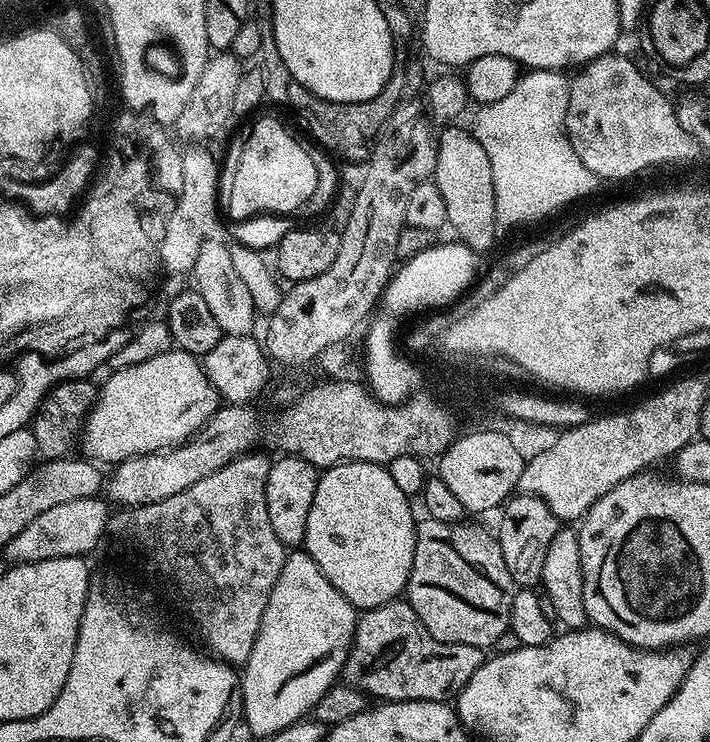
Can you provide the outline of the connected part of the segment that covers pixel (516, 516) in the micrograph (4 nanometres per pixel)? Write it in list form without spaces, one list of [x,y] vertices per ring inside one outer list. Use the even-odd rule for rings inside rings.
[[[516,494],[503,505],[500,516],[500,532],[498,539],[502,558],[506,558],[506,570],[514,578],[514,582],[520,588],[532,588],[540,584],[542,564],[546,562],[546,550],[550,542],[554,542],[554,534],[562,526],[562,522],[537,496]],[[504,512],[504,513],[503,513]]]

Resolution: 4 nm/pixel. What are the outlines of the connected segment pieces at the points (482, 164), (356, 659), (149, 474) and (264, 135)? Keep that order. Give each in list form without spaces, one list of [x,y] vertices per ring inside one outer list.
[[[460,126],[439,129],[434,179],[446,202],[447,227],[456,231],[455,239],[461,244],[484,254],[495,242],[498,229],[494,174],[490,170],[490,158],[486,158],[486,150],[482,150],[482,142],[478,142],[467,127],[456,127]]]
[[[397,598],[377,608],[367,609],[357,619],[356,632],[352,636],[352,649],[344,663],[343,679],[357,688],[359,692],[369,697],[377,696],[380,702],[393,700],[438,700],[451,701],[460,695],[460,691],[474,678],[474,674],[483,666],[486,659],[485,649],[461,644],[447,644],[438,642],[426,626],[422,626],[422,618],[414,614],[407,599]]]
[[[228,404],[216,409],[206,423],[190,439],[175,448],[135,456],[115,465],[112,477],[106,480],[106,496],[116,506],[143,506],[157,504],[174,494],[182,494],[194,482],[210,478],[214,470],[222,470],[230,461],[247,455],[256,442],[255,407],[246,404]]]
[[[260,120],[252,128],[244,149],[240,152],[240,161],[232,172],[232,185],[228,188],[228,220],[242,221],[261,214],[293,214],[304,207],[306,198],[314,194],[318,182],[318,165],[312,156],[288,134],[288,128],[280,120]]]

